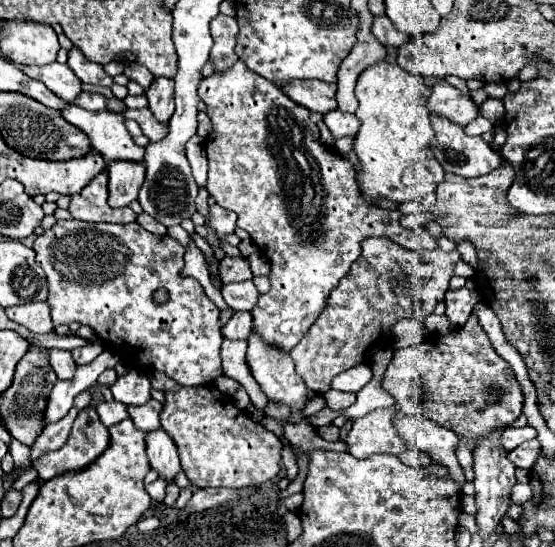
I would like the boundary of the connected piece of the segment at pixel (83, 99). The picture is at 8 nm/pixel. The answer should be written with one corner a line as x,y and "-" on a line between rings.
83,92
79,94
79,98
75,100
75,104
83,106
85,110
107,110
107,98
103,94
91,94
91,92

